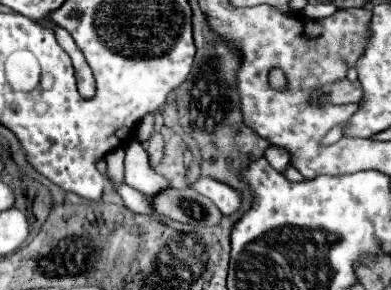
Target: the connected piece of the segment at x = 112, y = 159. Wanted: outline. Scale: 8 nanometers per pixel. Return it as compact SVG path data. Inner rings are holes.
M119 146L117 150L111 150L107 154L107 178L111 184L121 184L123 182L123 146Z

